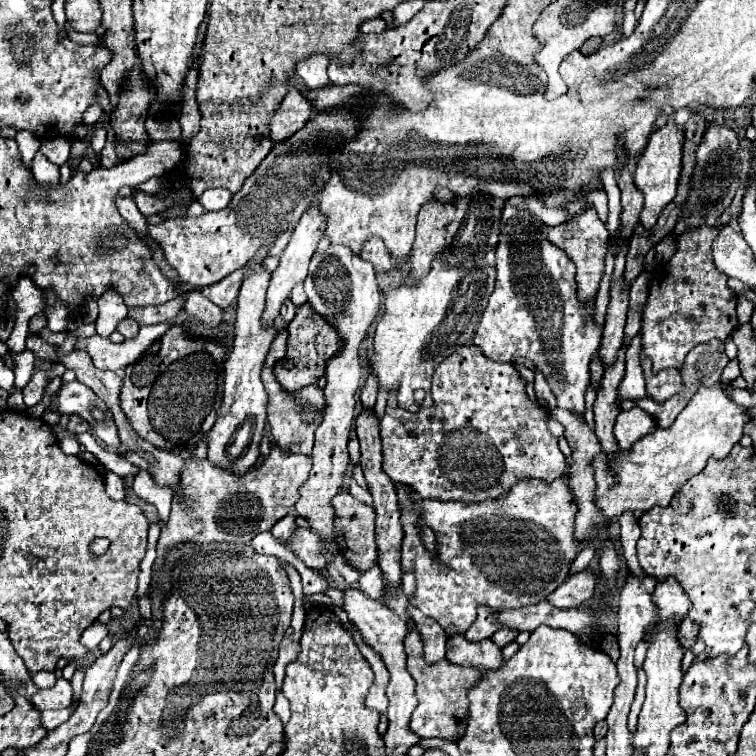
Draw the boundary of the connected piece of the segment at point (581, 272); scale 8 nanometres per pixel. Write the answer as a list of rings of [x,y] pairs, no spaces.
[[[588,208],[588,212],[582,212],[580,216],[576,216],[576,220],[568,220],[568,224],[560,224],[554,228],[542,224],[540,234],[546,240],[550,240],[552,244],[556,244],[558,248],[562,248],[568,254],[568,258],[576,264],[578,300],[586,306],[592,306],[596,300],[596,294],[598,294],[600,280],[604,276],[604,260],[608,254],[608,240],[610,240],[604,222],[600,222],[596,212],[592,212],[592,208]]]

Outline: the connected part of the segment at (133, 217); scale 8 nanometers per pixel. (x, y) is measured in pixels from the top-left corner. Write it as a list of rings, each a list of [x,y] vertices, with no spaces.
[[[118,196],[116,204],[118,204],[120,216],[122,216],[122,218],[128,222],[128,226],[132,226],[132,228],[136,230],[136,234],[140,234],[140,238],[144,238],[144,242],[146,242],[148,222],[146,222],[146,218],[140,214],[140,210],[136,208],[134,200],[132,200],[132,198],[120,198],[120,196]]]

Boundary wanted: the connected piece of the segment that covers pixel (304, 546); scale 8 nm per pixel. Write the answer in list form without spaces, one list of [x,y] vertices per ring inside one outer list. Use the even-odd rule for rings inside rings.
[[[298,528],[290,540],[278,540],[284,548],[292,550],[308,568],[324,568],[326,560],[322,558],[322,542],[308,528]]]

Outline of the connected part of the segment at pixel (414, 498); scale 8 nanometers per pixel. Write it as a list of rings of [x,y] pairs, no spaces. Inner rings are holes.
[[[568,476],[554,480],[552,484],[542,484],[540,480],[522,480],[518,482],[504,500],[486,500],[484,504],[460,504],[460,502],[440,502],[440,500],[424,500],[416,492],[408,496],[408,490],[400,484],[398,502],[404,526],[402,540],[402,568],[416,570],[416,592],[412,604],[434,618],[448,632],[466,632],[468,626],[476,618],[476,608],[480,604],[490,606],[492,610],[506,608],[522,608],[528,604],[536,604],[544,600],[550,592],[554,592],[566,578],[570,570],[570,562],[576,558],[578,542],[574,540],[574,516],[576,504],[574,496],[568,490]],[[418,516],[424,518],[438,540],[440,552],[430,556],[420,542],[418,534]]]

